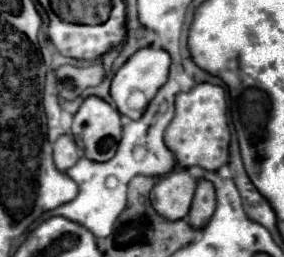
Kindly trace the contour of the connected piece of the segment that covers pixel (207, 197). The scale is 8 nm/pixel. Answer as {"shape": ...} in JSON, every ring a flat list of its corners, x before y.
{"shape":[[199,179,197,183,197,191,195,191,195,197,193,197,193,203,191,203,191,209,189,209,189,223,193,223,193,227,203,227,209,217,213,215,215,211,215,187,211,181,207,179]]}

